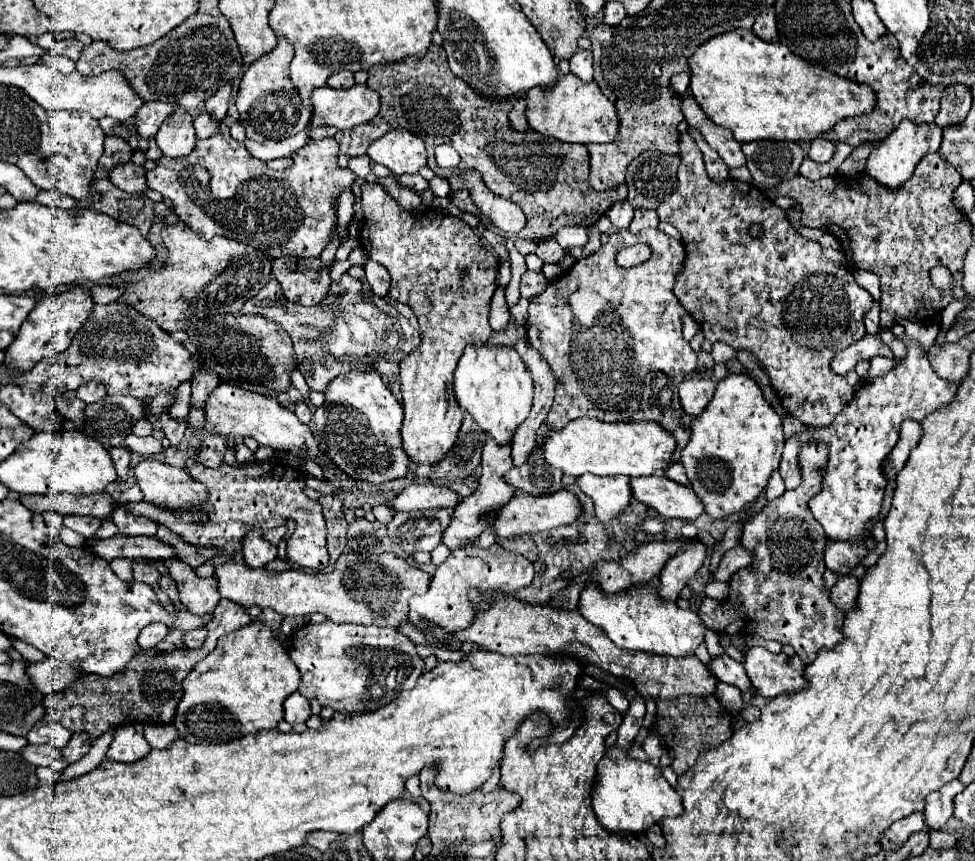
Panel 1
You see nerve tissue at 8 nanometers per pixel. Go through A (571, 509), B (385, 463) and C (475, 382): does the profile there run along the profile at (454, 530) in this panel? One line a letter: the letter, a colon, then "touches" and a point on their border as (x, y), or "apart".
A: touches (502, 508)
B: apart
C: touches (497, 443)

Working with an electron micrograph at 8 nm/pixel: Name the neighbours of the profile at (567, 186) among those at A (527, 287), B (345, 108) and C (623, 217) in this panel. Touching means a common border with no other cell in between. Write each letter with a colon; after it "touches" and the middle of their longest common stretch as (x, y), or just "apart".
A: apart
B: touches (373, 117)
C: touches (614, 203)

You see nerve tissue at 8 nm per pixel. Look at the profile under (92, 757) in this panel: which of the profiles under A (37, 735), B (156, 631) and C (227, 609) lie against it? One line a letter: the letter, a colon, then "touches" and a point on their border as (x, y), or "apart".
A: apart
B: apart
C: touches (101, 735)

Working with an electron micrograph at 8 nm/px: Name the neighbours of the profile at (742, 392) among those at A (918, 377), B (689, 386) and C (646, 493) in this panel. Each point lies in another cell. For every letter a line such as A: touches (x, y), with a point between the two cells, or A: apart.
A: touches (781, 453)
B: touches (712, 397)
C: touches (697, 498)

